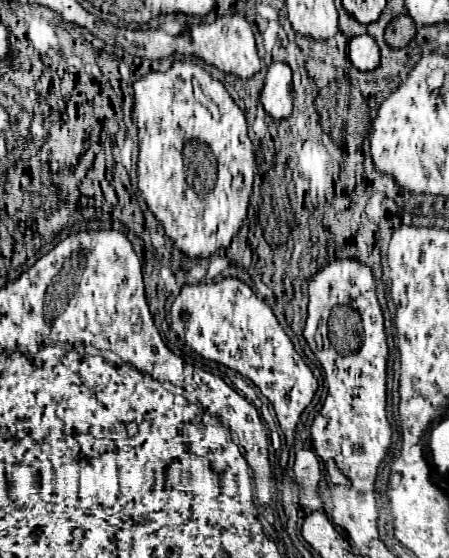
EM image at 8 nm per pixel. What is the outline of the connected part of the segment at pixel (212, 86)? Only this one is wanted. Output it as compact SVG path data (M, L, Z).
M176 61L168 71L148 73L134 83L134 121L138 125L140 137L138 187L150 211L164 225L166 235L188 257L210 257L220 247L228 247L246 219L256 173L256 159L254 145L248 137L246 117L226 87L212 79L200 65L190 61Z

